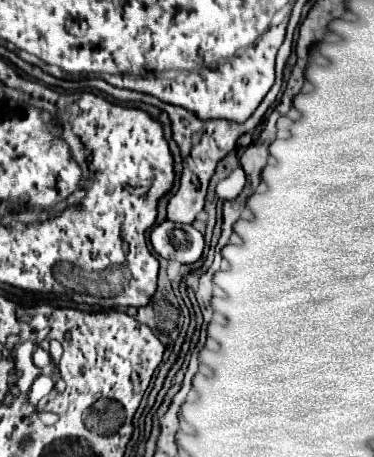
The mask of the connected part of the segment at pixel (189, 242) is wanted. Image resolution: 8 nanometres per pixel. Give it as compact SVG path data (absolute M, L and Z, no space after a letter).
M170 220L152 228L150 242L156 254L180 264L194 264L204 250L204 236L194 226Z

